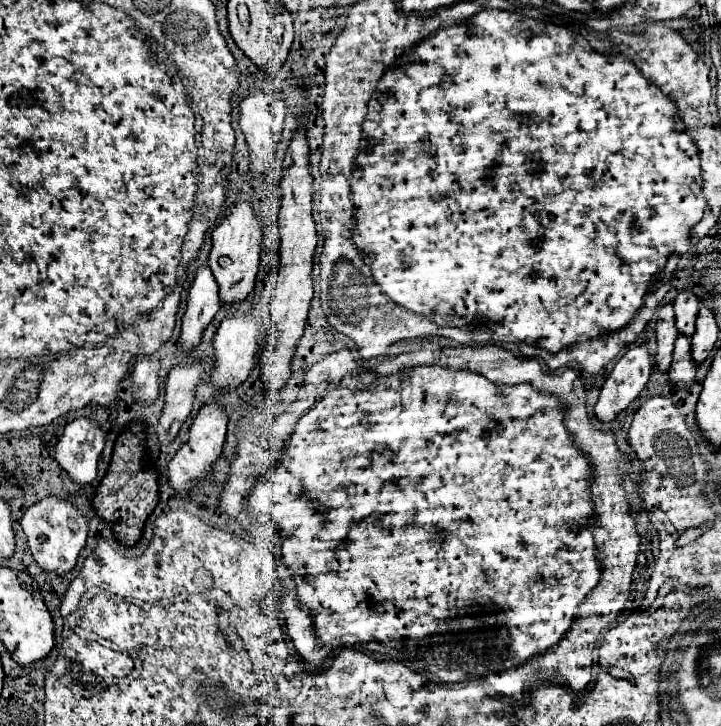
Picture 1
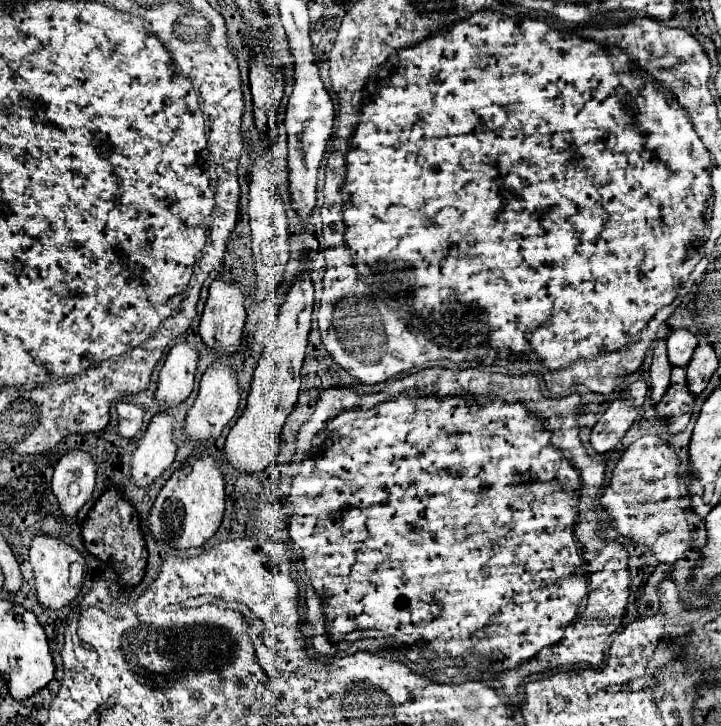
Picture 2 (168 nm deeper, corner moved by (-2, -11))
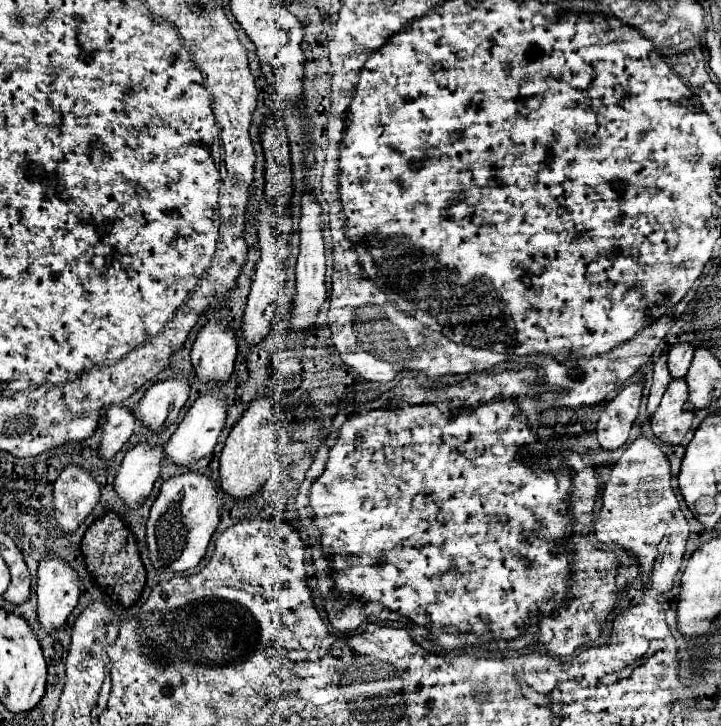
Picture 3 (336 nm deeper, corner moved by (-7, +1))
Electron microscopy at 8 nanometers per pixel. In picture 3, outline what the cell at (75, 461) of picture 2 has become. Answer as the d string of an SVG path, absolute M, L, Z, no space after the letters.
M66 464L54 482L54 514L64 532L74 532L100 498L100 486L80 464Z

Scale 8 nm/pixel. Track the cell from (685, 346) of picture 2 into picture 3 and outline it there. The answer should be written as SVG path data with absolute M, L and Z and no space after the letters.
M678 342L668 350L668 368L672 378L684 378L694 356L694 346L688 342Z

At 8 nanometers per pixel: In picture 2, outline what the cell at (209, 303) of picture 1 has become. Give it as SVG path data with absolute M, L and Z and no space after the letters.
M181 342L171 348L167 360L159 372L155 400L163 406L179 406L193 390L193 374L199 354L191 342Z

